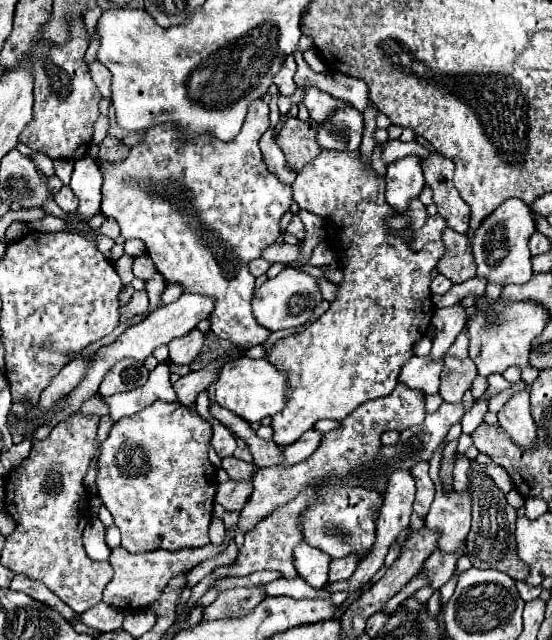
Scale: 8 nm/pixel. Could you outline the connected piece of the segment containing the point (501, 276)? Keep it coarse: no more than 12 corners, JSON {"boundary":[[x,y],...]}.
{"boundary":[[501,203],[477,229],[477,277],[527,283],[531,209]]}

